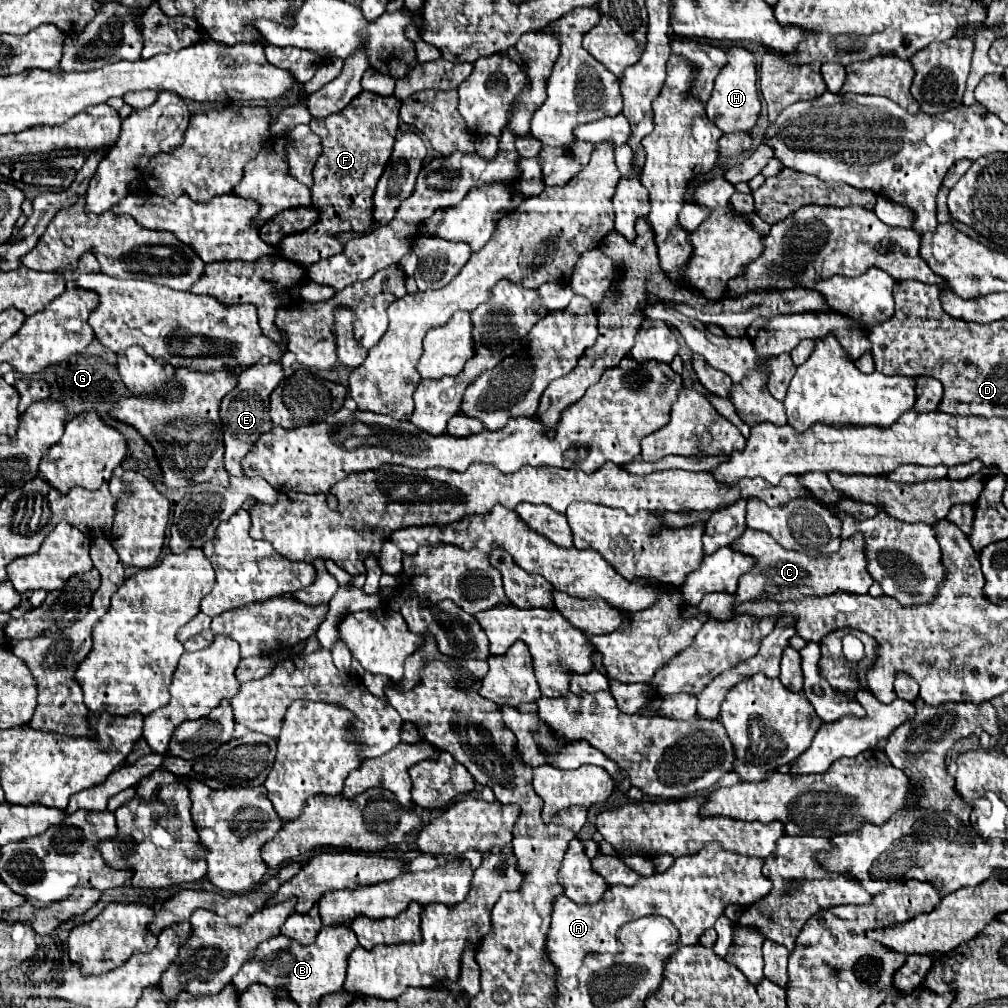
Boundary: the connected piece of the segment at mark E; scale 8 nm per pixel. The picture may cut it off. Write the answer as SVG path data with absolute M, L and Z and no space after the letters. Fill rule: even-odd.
M279 362L257 364L249 370L243 370L237 378L237 386L221 400L219 416L223 426L223 440L225 440L225 470L231 476L245 476L241 460L247 452L253 450L255 442L273 430L273 422L269 416L269 396L283 380L283 366Z

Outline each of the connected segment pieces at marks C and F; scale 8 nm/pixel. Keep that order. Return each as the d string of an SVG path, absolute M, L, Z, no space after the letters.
M747 528L745 534L733 542L735 550L741 550L745 554L755 556L757 564L753 572L745 574L739 578L739 588L737 588L737 602L757 598L757 596L767 596L773 600L801 600L805 596L827 596L833 592L851 592L851 594L867 594L869 586L873 584L873 578L867 570L867 552L865 552L865 536L855 534L847 540L843 540L841 550L835 554L825 554L825 556L807 556L801 552L785 550L769 534L761 534L757 530Z
M361 92L357 98L351 100L351 104L347 108L351 112L351 122L359 124L359 126L339 126L339 122L335 122L331 118L325 120L327 126L315 126L315 120L311 122L311 130L321 138L321 146L323 146L323 152L313 168L313 188L311 188L313 208L319 212L319 220L305 232L285 236L285 240L281 242L281 254L287 260L299 262L303 266L311 266L313 262L331 258L343 250L337 234L363 232L369 226L373 226L373 192L383 174L385 162L389 160L389 154L393 150L395 132L399 126L399 106L401 106L401 102L395 96L381 98L373 92Z

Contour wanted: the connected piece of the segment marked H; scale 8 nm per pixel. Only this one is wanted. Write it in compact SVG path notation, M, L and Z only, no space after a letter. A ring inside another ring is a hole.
M729 46L725 48L725 54L727 54L727 64L721 68L721 72L715 78L715 86L707 102L707 118L727 134L727 132L741 132L753 128L761 110L761 100L757 92L755 54L741 46Z

